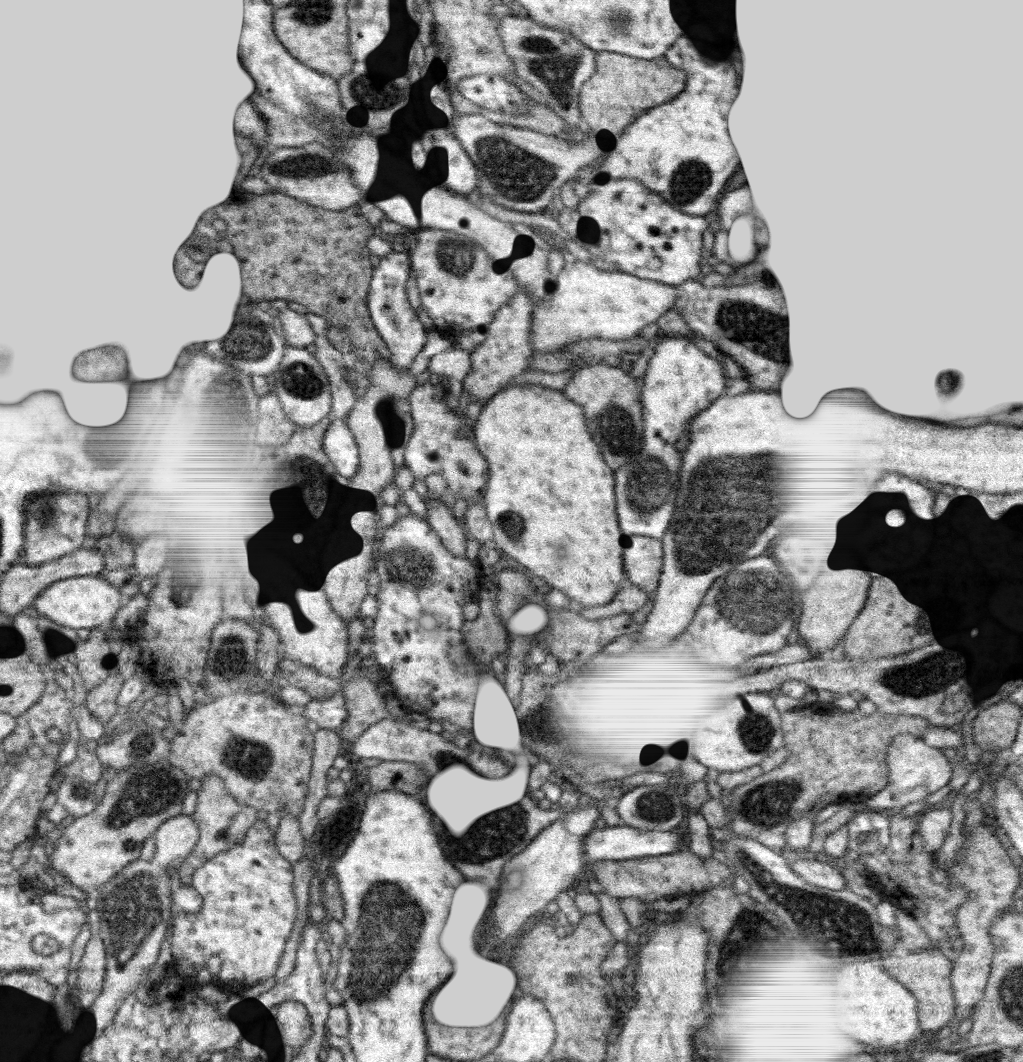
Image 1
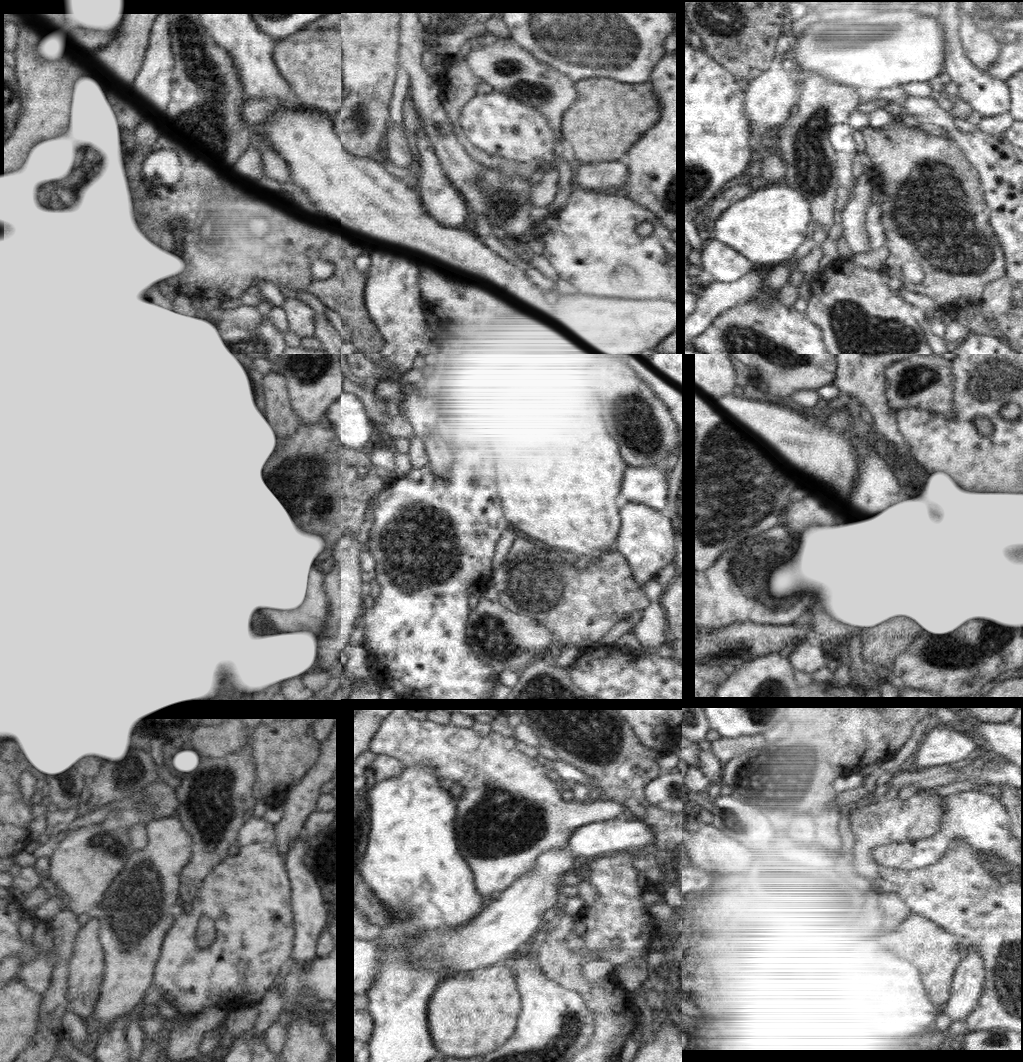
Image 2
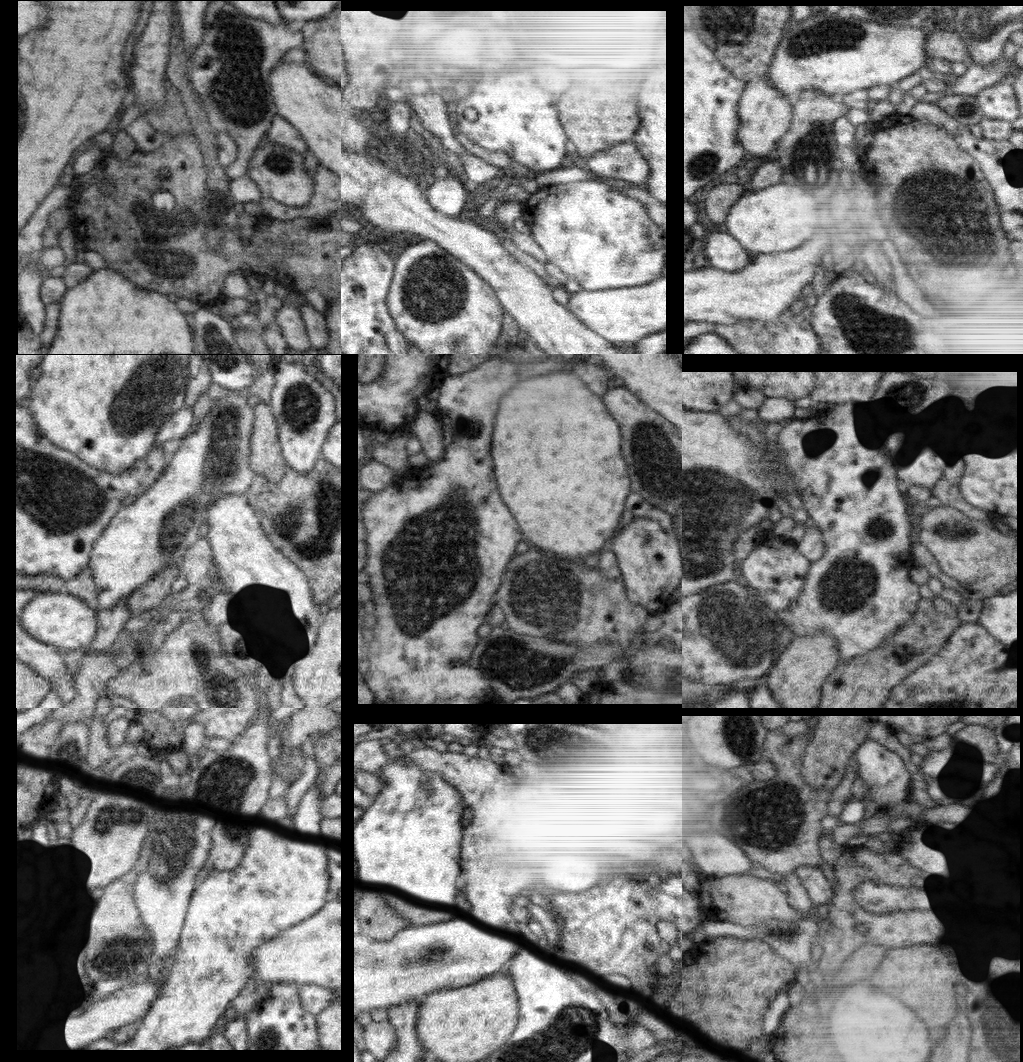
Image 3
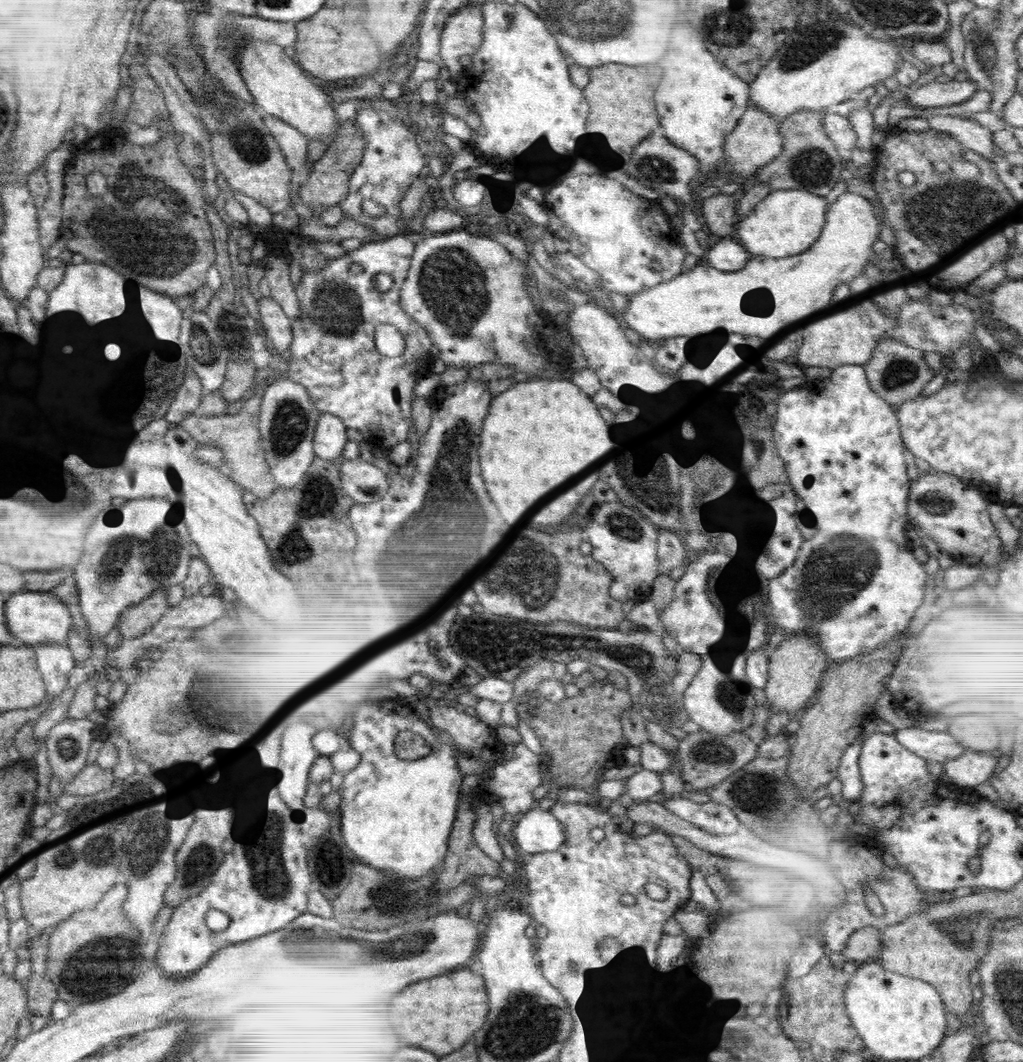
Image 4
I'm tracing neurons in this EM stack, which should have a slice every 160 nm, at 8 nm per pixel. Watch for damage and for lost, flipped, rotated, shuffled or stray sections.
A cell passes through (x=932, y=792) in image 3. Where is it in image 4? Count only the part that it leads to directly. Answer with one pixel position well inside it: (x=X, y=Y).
(x=973, y=768)

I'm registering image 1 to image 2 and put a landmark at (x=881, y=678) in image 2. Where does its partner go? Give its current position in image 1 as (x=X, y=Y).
(x=858, y=706)

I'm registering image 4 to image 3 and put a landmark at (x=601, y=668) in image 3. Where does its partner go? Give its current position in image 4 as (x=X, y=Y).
(x=578, y=653)

